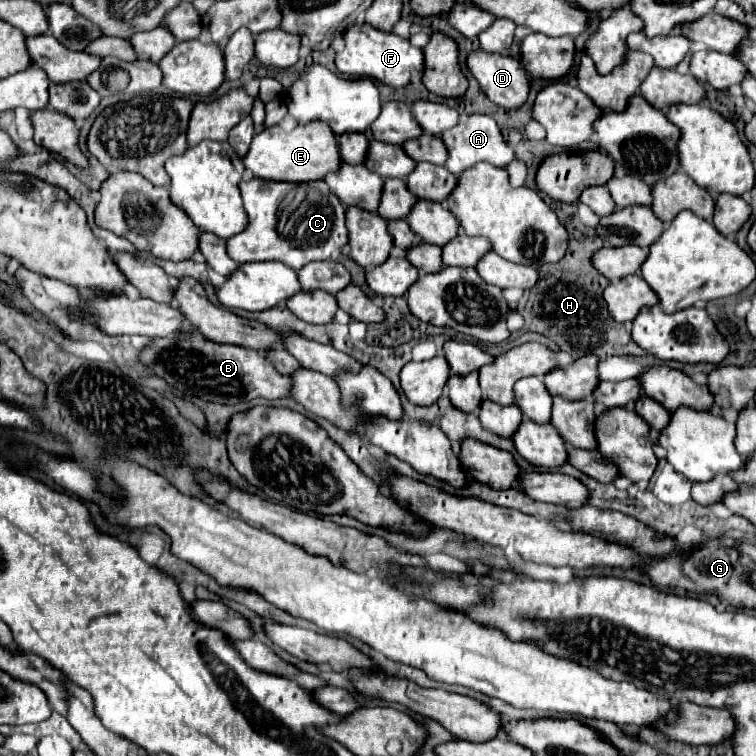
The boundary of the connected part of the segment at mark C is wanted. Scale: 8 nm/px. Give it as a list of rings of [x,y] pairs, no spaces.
[[[250,178],[240,182],[240,192],[242,192],[242,202],[244,210],[248,214],[248,224],[246,228],[230,236],[226,240],[226,252],[232,260],[236,262],[260,262],[260,260],[278,260],[292,270],[300,270],[304,264],[312,260],[330,260],[334,252],[340,252],[342,246],[348,242],[348,230],[344,226],[344,206],[340,200],[328,190],[328,186],[322,180],[314,182],[274,182],[274,180],[260,180],[260,178]]]

